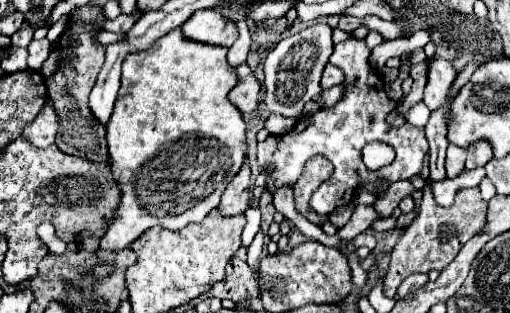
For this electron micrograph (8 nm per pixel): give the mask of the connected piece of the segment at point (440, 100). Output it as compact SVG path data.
M441 58L431 60L431 78L425 86L425 98L423 98L423 102L431 112L451 104L451 86L455 82L455 76L457 70L453 68L451 62Z

